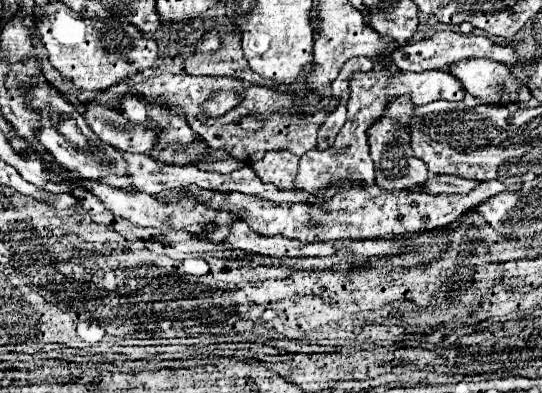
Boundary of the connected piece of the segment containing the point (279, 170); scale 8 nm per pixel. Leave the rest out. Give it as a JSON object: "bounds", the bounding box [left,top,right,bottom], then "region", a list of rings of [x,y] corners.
{"bounds":[252,151,302,191],"region":[[[268,151],[262,161],[252,165],[252,171],[260,177],[262,183],[272,183],[280,191],[302,191],[294,187],[298,159],[290,151]]]}

